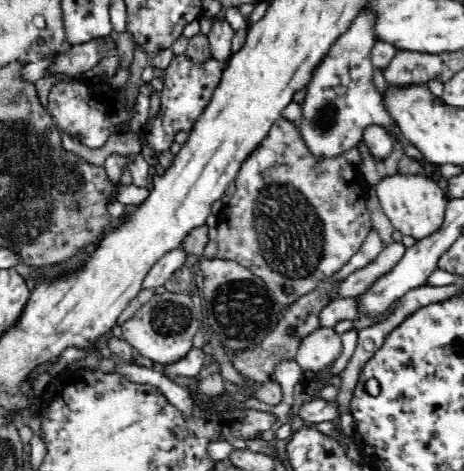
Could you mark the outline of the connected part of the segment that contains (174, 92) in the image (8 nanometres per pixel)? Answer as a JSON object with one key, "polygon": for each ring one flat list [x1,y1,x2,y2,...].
{"polygon":[[184,54,174,56,171,61,164,81,165,88,159,93,161,99,159,115,154,121,146,123,145,130,141,134,150,144,150,148,157,153,170,150,178,131,189,132,192,129,196,117,199,117,202,109,208,105,212,93,219,87,220,79,227,67,225,63,219,63,214,58,208,59,208,63,204,65,193,65]]}

